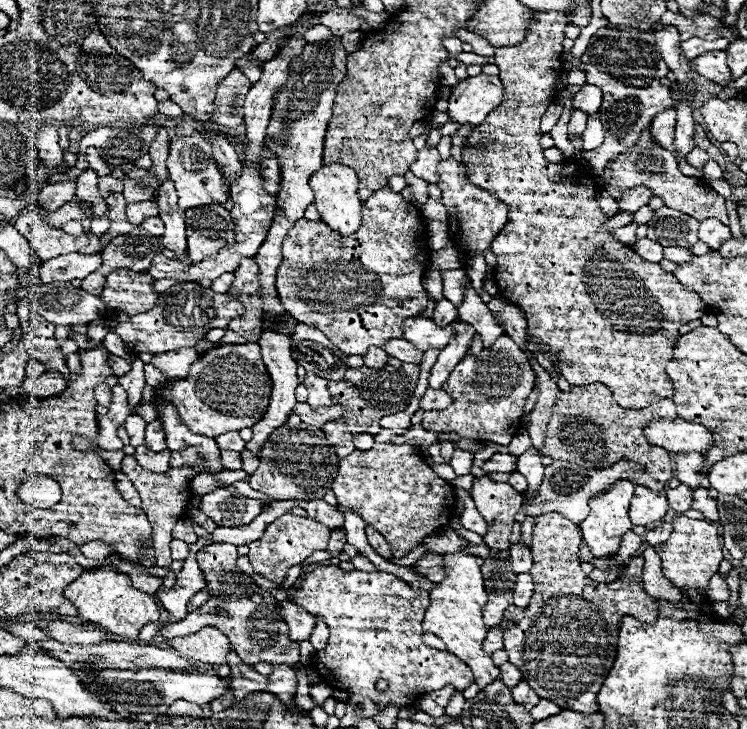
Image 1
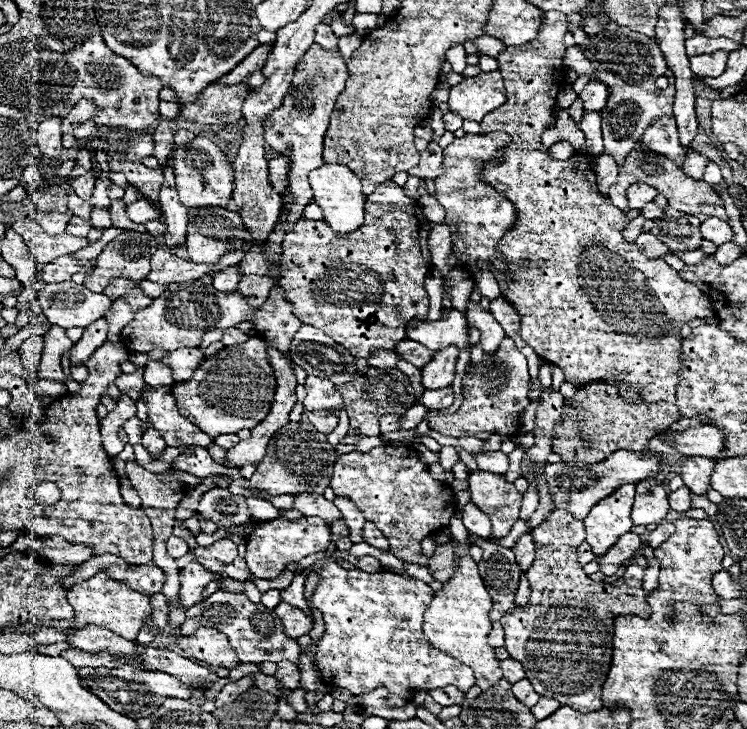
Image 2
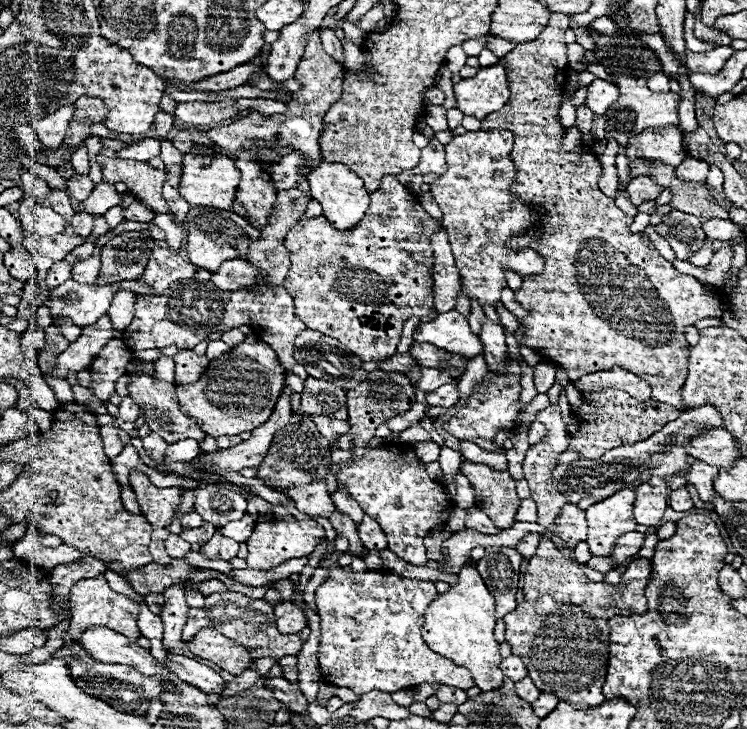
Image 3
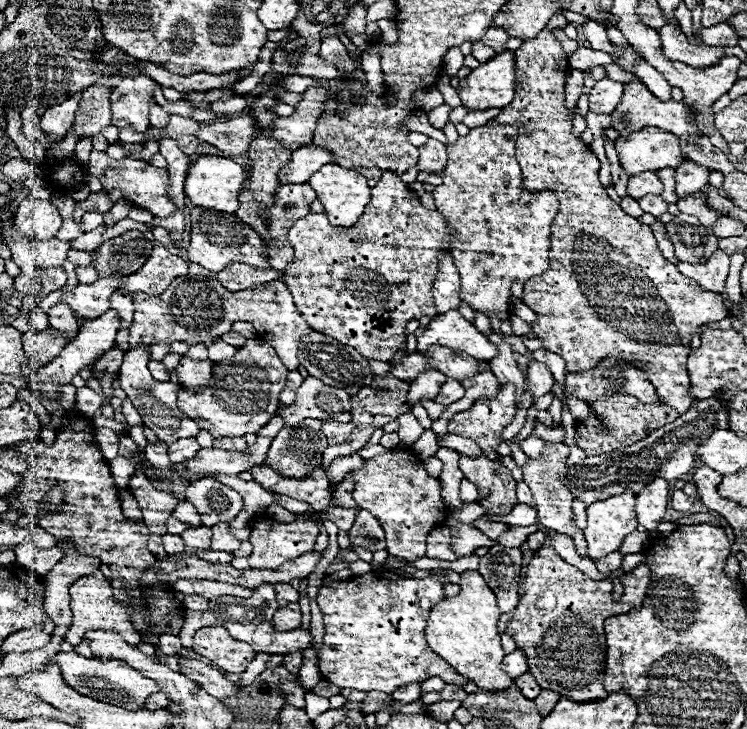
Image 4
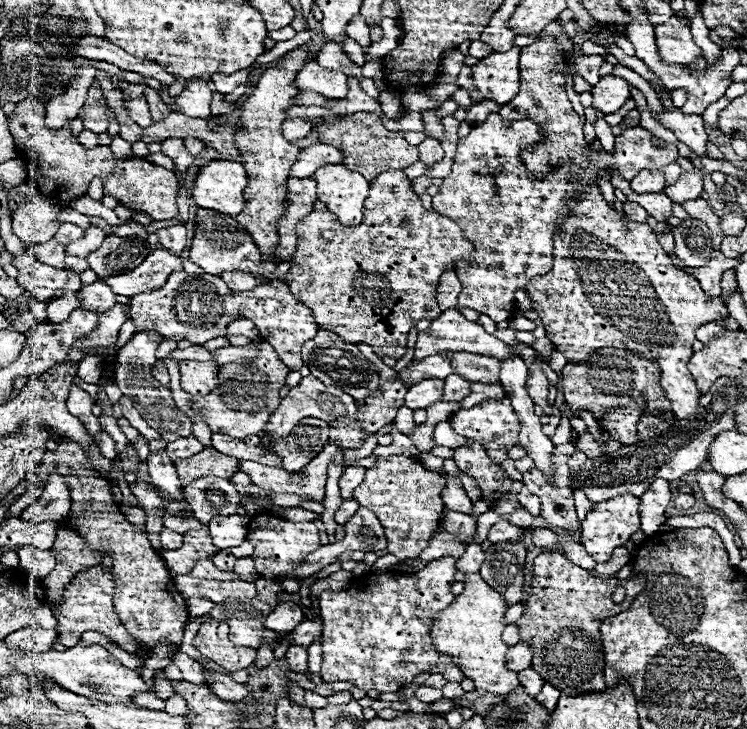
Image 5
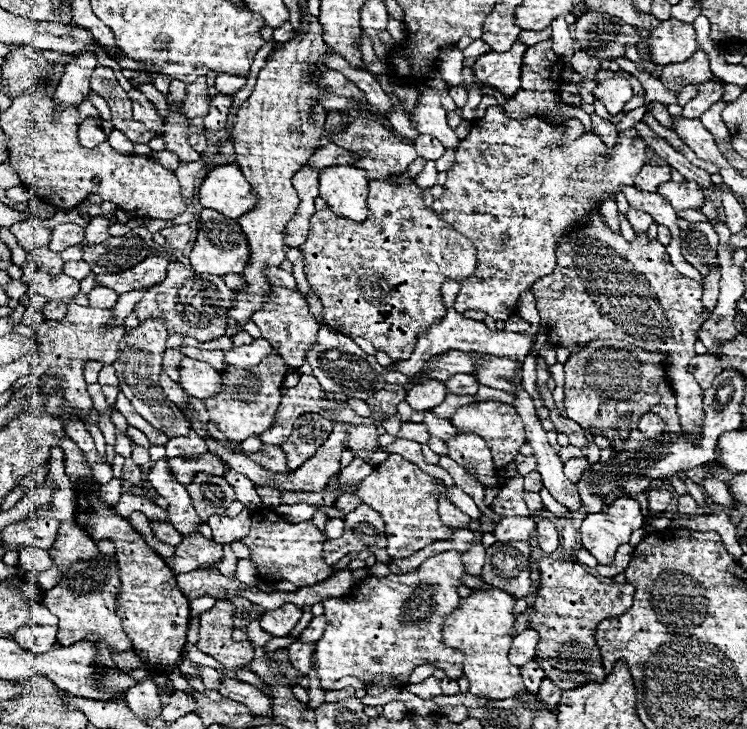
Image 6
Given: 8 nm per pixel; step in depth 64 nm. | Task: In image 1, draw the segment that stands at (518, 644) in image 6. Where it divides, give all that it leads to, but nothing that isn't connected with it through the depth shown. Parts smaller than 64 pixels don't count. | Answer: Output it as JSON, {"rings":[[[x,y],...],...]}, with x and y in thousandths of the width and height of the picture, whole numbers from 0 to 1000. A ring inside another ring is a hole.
{"rings":[[[675,908],[675,911],[669,914],[669,933],[672,933],[680,944],[685,944],[685,941],[691,941],[691,936],[699,933],[699,927],[696,927],[696,922],[691,919],[688,911]]]}

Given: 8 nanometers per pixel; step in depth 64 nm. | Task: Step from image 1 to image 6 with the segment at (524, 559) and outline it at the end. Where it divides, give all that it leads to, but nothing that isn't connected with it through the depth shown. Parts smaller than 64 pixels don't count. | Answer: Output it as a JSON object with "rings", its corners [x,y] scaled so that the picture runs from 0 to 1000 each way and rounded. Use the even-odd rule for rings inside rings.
{"rings":[[[728,711],[726,716],[720,716],[720,722],[718,722],[718,738],[720,738],[720,749],[731,757],[731,760],[739,760],[744,752],[747,752],[747,746],[750,746],[750,735],[747,735],[747,727],[742,724],[742,719],[734,713],[734,711]]]}

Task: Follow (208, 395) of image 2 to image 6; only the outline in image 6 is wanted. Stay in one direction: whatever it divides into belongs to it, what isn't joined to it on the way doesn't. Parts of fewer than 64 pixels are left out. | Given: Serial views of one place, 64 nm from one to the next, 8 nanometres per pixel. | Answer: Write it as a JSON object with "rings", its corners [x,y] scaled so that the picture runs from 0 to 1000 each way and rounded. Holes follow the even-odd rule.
{"rings":[[[369,483],[359,486],[345,502],[332,508],[305,502],[305,508],[300,508],[297,513],[297,538],[273,549],[273,557],[281,565],[281,576],[292,584],[295,593],[300,593],[303,601],[313,606],[324,606],[332,598],[348,598],[367,579],[367,568],[378,546],[375,532],[383,513],[386,513],[386,502]],[[319,540],[340,540],[340,543],[329,551],[321,549]]]}

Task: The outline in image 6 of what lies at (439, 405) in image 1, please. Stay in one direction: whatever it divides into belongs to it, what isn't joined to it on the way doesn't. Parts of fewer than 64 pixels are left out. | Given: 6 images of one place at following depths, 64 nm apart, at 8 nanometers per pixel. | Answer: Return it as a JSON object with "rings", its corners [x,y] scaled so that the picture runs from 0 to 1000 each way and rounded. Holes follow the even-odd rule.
{"rings":[[[608,513],[608,516],[600,519],[600,524],[597,524],[597,535],[600,535],[600,540],[613,540],[613,543],[637,540],[640,524],[637,524],[637,519],[629,516],[629,513]]]}

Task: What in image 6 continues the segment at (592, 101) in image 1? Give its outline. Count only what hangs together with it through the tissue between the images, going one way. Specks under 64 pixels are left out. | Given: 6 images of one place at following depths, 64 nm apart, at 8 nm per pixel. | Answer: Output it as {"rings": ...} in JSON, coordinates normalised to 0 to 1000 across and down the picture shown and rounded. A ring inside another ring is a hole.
{"rings":[[[814,107],[801,110],[801,118],[793,123],[795,134],[803,137],[817,156],[833,154],[835,143],[849,132],[843,112],[838,107]]]}

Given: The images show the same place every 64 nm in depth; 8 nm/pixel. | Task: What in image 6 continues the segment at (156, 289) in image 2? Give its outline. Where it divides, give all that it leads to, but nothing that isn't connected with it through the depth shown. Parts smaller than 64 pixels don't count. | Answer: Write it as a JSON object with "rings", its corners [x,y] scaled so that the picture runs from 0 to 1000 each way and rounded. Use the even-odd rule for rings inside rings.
{"rings":[[[126,392],[115,406],[120,412],[120,420],[139,422],[139,425],[150,422],[158,414],[158,403],[153,398],[145,398],[142,392]]]}

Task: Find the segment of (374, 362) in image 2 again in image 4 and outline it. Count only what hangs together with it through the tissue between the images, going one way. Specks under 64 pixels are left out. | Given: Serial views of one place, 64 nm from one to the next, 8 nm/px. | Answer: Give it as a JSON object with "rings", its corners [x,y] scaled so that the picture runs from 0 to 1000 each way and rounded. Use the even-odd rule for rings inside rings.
{"rings":[[[554,483],[554,486],[541,488],[541,491],[535,491],[533,497],[527,497],[527,499],[525,499],[525,513],[527,513],[530,519],[535,519],[535,521],[554,524],[557,516],[560,516],[562,510],[573,508],[573,505],[578,505],[578,502],[570,497],[570,491],[565,491],[560,483]]]}

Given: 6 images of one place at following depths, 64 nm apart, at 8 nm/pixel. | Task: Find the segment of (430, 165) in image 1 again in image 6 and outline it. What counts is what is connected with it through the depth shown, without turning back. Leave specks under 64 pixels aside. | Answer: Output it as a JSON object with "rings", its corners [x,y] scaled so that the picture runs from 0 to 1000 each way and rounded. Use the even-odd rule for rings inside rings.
{"rings":[[[565,184],[554,195],[554,200],[560,206],[560,214],[568,217],[568,219],[586,219],[594,211],[594,206],[597,206],[581,187],[573,187],[573,184]]]}

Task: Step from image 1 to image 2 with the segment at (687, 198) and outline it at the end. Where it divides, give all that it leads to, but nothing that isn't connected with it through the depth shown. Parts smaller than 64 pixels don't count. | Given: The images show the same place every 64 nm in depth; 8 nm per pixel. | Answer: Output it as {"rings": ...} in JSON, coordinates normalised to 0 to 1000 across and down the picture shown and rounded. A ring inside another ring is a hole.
{"rings":[[[849,203],[838,217],[835,217],[835,225],[827,228],[827,247],[825,252],[819,255],[817,261],[817,272],[825,277],[827,285],[833,288],[841,288],[838,285],[838,261],[841,255],[851,252],[851,250],[865,250],[867,255],[878,258],[884,266],[892,269],[894,280],[910,291],[918,291],[924,296],[932,296],[937,305],[948,302],[948,299],[975,299],[972,291],[969,291],[969,280],[967,280],[967,272],[953,261],[953,255],[942,247],[929,247],[929,244],[921,244],[897,217],[889,217],[886,211],[870,211],[870,206],[862,206],[862,203]]]}

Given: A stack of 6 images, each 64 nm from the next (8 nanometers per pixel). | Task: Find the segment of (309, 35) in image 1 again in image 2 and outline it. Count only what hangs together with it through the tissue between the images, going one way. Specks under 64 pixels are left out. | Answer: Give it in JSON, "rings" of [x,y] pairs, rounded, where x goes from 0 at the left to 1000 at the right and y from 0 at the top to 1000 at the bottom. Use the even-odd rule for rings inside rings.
{"rings":[[[428,33],[428,36],[420,41],[420,58],[428,60],[431,66],[436,66],[436,69],[452,66],[452,52],[447,49],[447,44],[442,41],[439,33]]]}

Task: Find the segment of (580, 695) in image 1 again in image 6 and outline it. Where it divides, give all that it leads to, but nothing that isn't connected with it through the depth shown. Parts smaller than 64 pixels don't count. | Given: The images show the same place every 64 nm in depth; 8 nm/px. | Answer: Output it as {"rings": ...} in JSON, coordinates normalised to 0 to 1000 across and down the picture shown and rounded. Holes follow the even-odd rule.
{"rings":[[[782,653],[774,664],[771,664],[771,672],[774,672],[774,680],[776,680],[776,689],[782,694],[782,702],[790,705],[790,702],[803,702],[806,700],[806,686],[801,680],[793,678],[793,672],[787,669],[787,653]],[[720,765],[723,801],[715,812],[715,834],[707,861],[723,870],[718,886],[718,903],[723,903],[723,916],[731,930],[736,930],[747,944],[760,947],[779,941],[782,936],[809,936],[811,925],[806,916],[806,900],[798,883],[798,859],[809,848],[822,848],[835,842],[846,831],[849,804],[846,801],[809,801],[790,790],[782,776],[771,776],[766,768],[755,765]]]}

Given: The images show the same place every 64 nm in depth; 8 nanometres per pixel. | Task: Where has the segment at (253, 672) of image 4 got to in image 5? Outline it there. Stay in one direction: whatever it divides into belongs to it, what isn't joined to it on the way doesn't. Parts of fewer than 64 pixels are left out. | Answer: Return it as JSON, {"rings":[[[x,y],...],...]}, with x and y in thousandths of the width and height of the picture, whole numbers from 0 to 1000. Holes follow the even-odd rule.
{"rings":[[[353,886],[353,889],[345,892],[345,900],[343,900],[343,905],[340,905],[337,914],[345,916],[345,919],[351,919],[351,916],[356,916],[361,908],[364,908],[364,889]]]}

